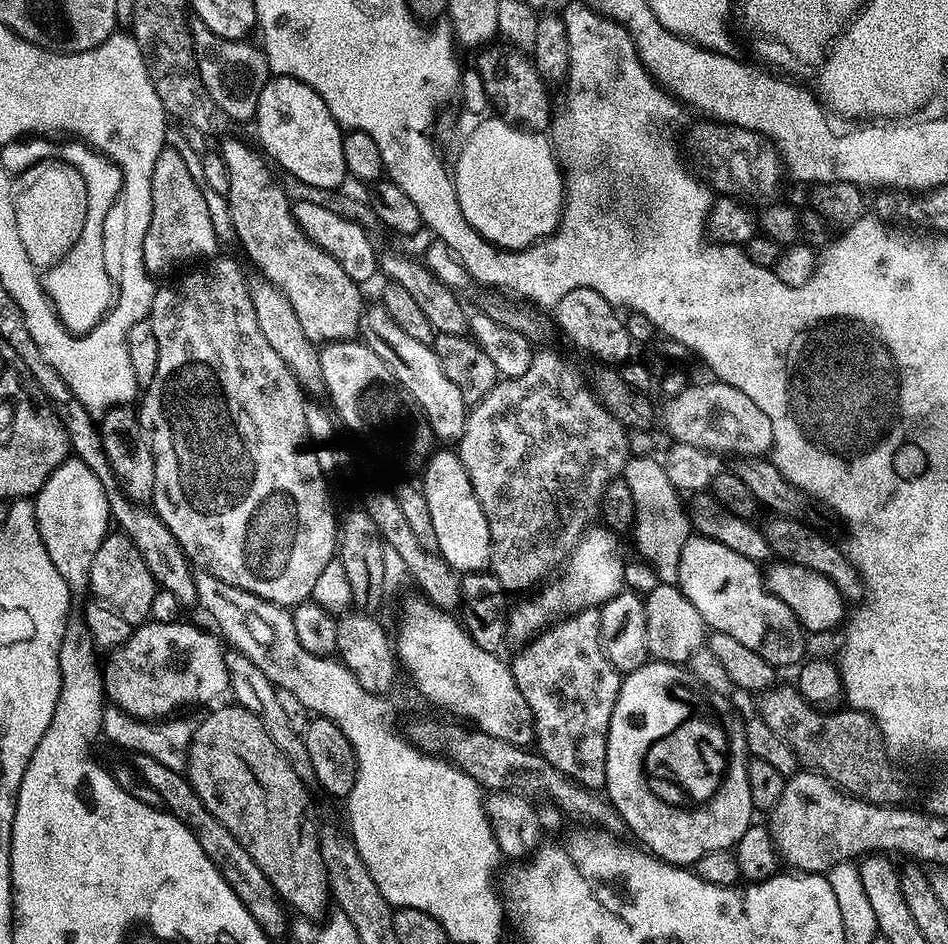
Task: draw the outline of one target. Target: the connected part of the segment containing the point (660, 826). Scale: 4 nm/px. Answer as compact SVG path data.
M649 662L643 664L638 670L627 673L621 679L620 693L614 702L614 714L610 718L608 749L606 750L607 799L619 814L620 819L624 821L627 831L629 833L632 831L645 844L643 847L651 855L677 866L695 865L696 860L702 858L702 854L710 854L710 850L735 849L742 834L746 834L746 830L754 822L754 809L750 802L750 785L746 782L746 766L750 757L744 741L744 720L736 717L728 696L699 687L689 680L689 673L681 665L663 662Z

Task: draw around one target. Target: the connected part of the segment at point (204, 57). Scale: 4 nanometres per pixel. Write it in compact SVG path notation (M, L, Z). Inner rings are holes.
M198 19L191 21L190 29L192 45L196 51L196 69L200 71L200 77L210 98L214 98L214 102L227 114L229 121L251 121L258 110L258 94L262 94L262 86L266 86L270 78L263 47L256 45L255 48L254 45L248 44L247 39L222 38L214 34L214 30L206 26L206 22Z

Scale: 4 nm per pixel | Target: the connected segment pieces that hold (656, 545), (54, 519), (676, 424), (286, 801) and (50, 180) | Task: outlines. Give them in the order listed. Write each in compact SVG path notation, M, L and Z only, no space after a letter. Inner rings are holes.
M655 455L632 456L624 467L623 480L634 494L636 523L630 533L636 539L636 548L640 556L652 567L655 579L662 584L680 583L680 559L682 546L686 546L689 536L693 535L692 521L688 519L686 504L681 493L666 478L663 463Z
M69 458L63 464L59 464L34 497L34 523L38 526L40 537L46 546L46 554L50 554L50 562L54 562L54 570L58 570L58 574L62 574L65 585L69 589L87 589L89 587L88 575L90 566L94 562L94 554L98 550L98 546L102 546L104 537L110 531L108 499L102 490L102 482L98 482L98 478L94 478L94 470L90 470L90 466L86 466L81 460L75 458Z
M723 382L714 384L693 383L678 394L673 400L667 401L662 408L662 424L668 427L671 438L677 444L686 446L698 446L698 450L706 450L715 453L721 458L736 456L735 458L763 457L772 451L772 434L770 420L754 402L742 394L741 390Z
M213 707L213 712L197 723L188 751L187 778L206 810L258 862L258 870L266 874L281 901L289 909L297 908L301 917L323 917L324 907L330 904L330 893L327 883L321 880L317 833L308 825L305 781L280 753L270 734L266 734L260 718L245 708L231 707Z
M45 158L36 167L36 264L41 270L53 268L78 242L82 226L86 223L86 182L74 166L59 158Z

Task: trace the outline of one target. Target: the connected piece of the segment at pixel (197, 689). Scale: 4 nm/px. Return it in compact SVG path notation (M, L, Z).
M145 622L139 626L133 627L132 633L128 636L127 642L121 644L120 647L111 649L110 655L112 656L103 665L102 673L104 677L104 691L106 693L107 699L111 701L115 707L119 708L121 712L125 715L131 716L132 719L141 722L160 722L165 718L171 717L179 708L184 708L187 704L208 704L211 705L213 702L211 700L216 700L219 698L223 692L227 693L229 691L228 687L228 671L226 670L226 662L224 661L225 649L220 648L221 641L217 639L215 635L211 636L208 632L203 632L200 628L195 628L192 624L184 624L185 622L177 622L175 624L158 624L155 622Z

